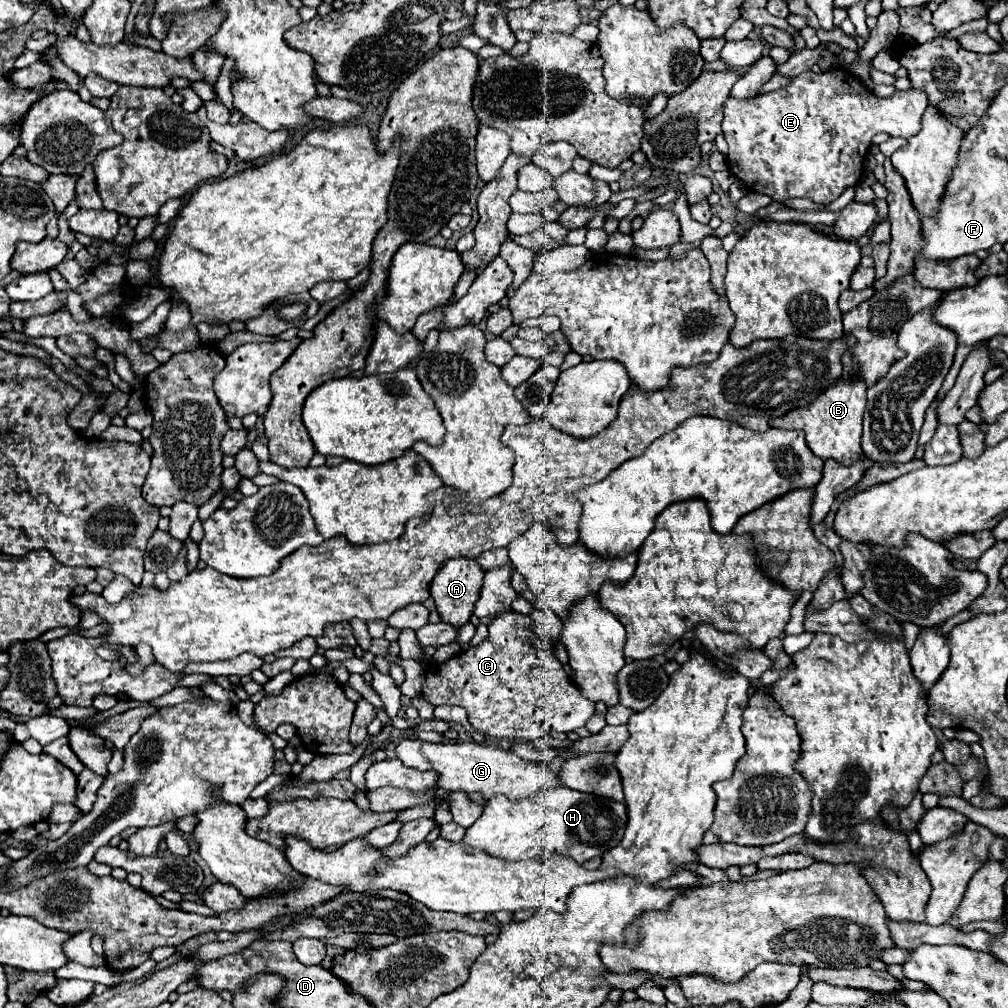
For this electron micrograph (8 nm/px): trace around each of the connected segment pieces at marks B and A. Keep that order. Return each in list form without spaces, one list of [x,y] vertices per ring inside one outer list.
[[[839,380],[829,390],[825,390],[815,402],[805,408],[791,410],[781,418],[773,418],[769,424],[787,430],[803,430],[807,446],[811,452],[823,460],[833,458],[839,464],[853,464],[861,458],[861,422],[867,402],[867,386],[859,380]]]
[[[453,558],[453,560],[447,560],[443,564],[441,572],[431,582],[431,598],[435,600],[441,622],[453,624],[455,628],[461,628],[463,624],[469,622],[473,608],[475,608],[475,602],[479,600],[483,574],[485,572],[479,568],[479,564],[475,560],[469,560],[469,558]]]

